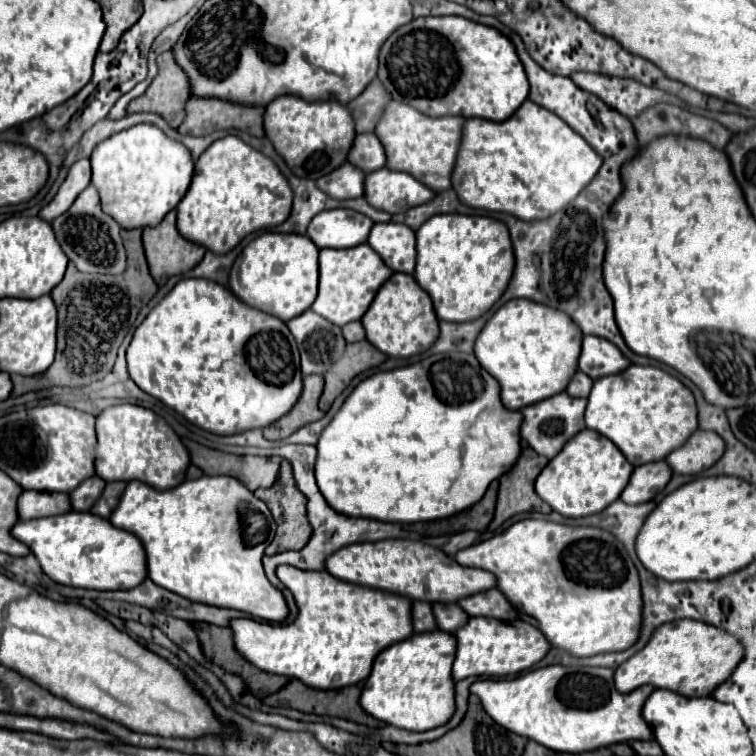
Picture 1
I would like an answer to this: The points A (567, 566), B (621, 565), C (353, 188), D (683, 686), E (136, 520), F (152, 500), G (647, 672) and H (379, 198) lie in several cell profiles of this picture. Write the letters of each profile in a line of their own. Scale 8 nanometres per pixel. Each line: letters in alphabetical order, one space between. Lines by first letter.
A B
C
D G
E F
H

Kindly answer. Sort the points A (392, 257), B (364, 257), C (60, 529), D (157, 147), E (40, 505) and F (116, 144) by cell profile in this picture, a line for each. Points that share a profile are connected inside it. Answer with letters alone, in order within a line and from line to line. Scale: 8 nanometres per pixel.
A
B
C
D F
E

